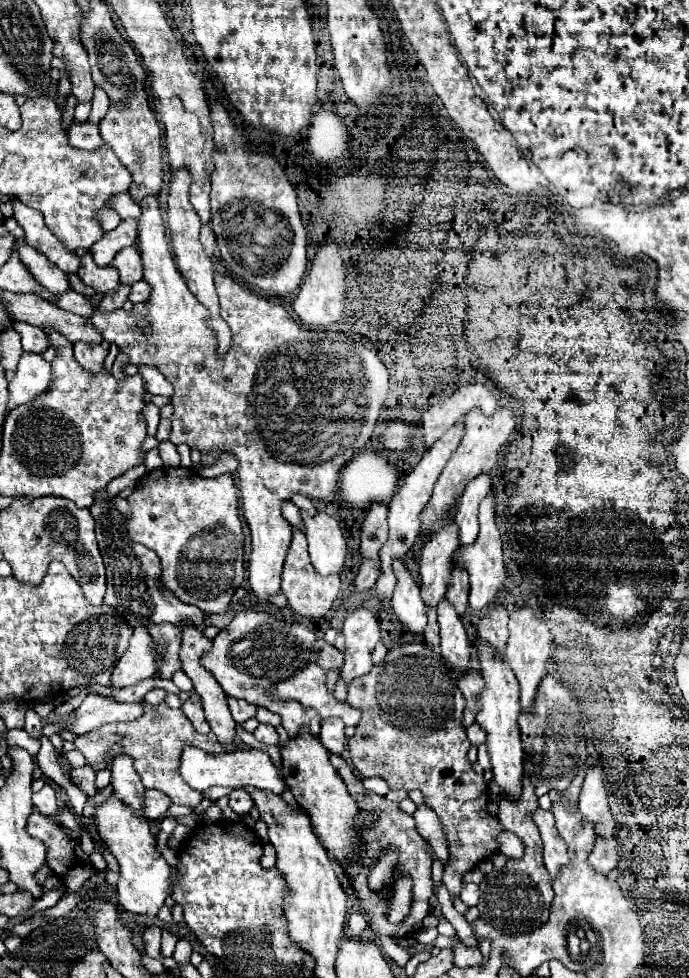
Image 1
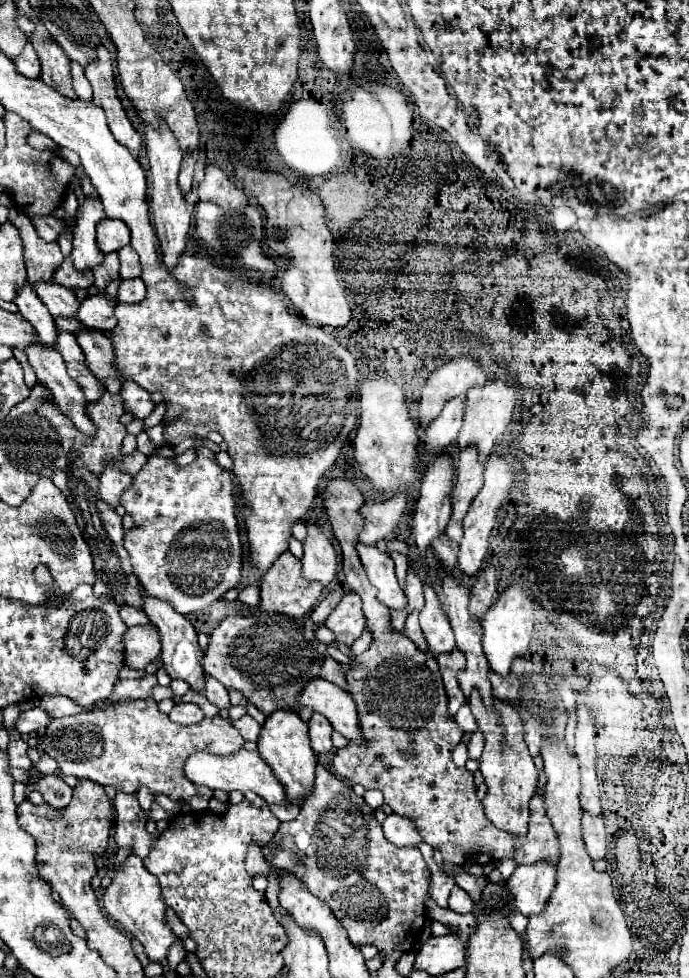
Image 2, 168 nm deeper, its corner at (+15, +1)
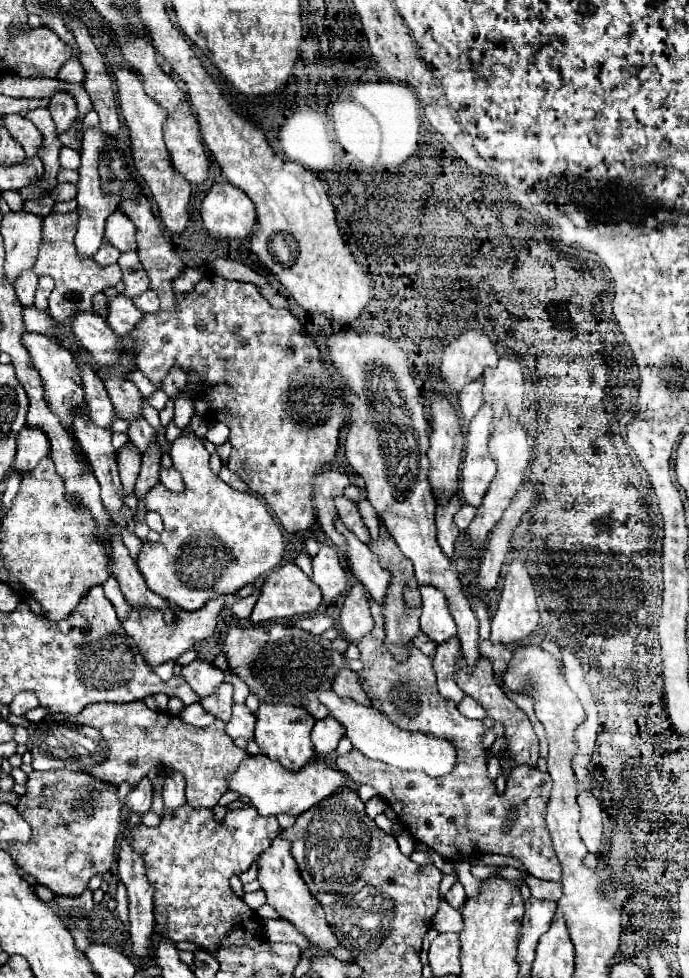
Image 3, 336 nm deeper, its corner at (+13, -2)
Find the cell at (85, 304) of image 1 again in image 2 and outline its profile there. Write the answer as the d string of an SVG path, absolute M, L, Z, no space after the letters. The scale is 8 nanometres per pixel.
M105 293L85 297L77 309L77 321L87 327L93 327L93 329L109 331L117 323L117 319L113 315L115 305L117 305L117 301L111 301Z

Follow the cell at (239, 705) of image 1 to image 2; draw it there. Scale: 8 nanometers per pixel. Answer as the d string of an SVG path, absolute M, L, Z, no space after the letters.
M205 677L205 697L217 705L219 709L231 709L231 703L229 703L229 691L219 683L215 681L213 677Z

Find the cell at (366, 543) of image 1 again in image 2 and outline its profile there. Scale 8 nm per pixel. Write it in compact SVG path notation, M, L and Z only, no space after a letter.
M335 479L331 481L325 489L325 507L333 525L333 533L341 545L343 551L343 573L347 587L353 589L361 601L363 601L363 613L367 617L367 627L373 631L373 643L371 647L355 657L351 671L347 673L347 693L353 697L357 703L359 711L359 721L361 721L361 733L365 733L365 745L353 745L353 741L347 743L347 747L341 747L335 751L333 757L333 767L335 773L345 779L349 785L361 783L365 789L379 789L385 795L385 803L389 807L405 817L415 819L419 833L423 835L423 841L429 843L433 849L439 849L443 855L443 861L449 865L487 865L495 863L501 859L513 859L517 863L535 863L541 859L551 859L557 863L559 859L559 843L555 837L555 831L551 827L551 821L545 813L543 799L541 795L533 797L529 803L528 833L525 837L515 837L505 831L499 831L485 815L483 815L483 805L475 795L475 783L473 783L473 773L467 769L455 767L451 753L463 739L463 731L459 735L459 727L453 721L453 717L447 715L447 695L445 687L441 681L441 673L437 667L437 661L419 651L411 639L407 639L403 633L397 633L391 627L390 610L377 601L377 589L369 585L369 579L365 577L365 569L361 569L361 561L357 557L357 539L363 529L363 517L359 513L361 505L365 503L361 491L347 479Z

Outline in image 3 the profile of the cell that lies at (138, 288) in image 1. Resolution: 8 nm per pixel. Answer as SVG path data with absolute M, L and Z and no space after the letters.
M147 290L145 294L137 296L133 302L135 302L135 306L139 306L143 312L157 312L157 310L159 310L159 298L157 298L157 294L155 294L153 290Z

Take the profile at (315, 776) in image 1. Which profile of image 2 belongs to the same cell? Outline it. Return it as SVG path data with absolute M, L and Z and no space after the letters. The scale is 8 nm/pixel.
M275 711L273 715L267 717L261 735L259 735L259 753L261 757L269 763L273 769L275 777L281 779L285 793L289 801L299 801L303 803L305 797L313 791L313 781L315 781L315 765L317 765L317 755L313 753L309 745L309 735L307 735L307 723L299 719L297 713L289 711Z

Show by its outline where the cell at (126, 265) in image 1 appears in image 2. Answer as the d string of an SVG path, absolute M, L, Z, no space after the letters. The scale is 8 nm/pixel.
M129 245L121 247L121 249L117 251L117 255L119 255L119 259L121 259L121 271L119 271L121 279L135 279L135 277L141 275L139 257L137 257L137 253L135 253Z

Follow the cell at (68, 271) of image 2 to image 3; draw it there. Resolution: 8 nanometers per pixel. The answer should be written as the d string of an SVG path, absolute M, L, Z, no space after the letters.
M51 212L43 218L43 244L39 248L37 262L33 266L33 272L39 276L51 276L55 280L52 296L49 297L49 313L57 326L65 330L67 336L73 336L71 332L71 314L73 312L93 312L93 296L99 292L105 292L107 288L115 288L121 280L121 268L119 266L99 266L91 258L83 258L75 252L75 232L77 232L77 212L57 214Z

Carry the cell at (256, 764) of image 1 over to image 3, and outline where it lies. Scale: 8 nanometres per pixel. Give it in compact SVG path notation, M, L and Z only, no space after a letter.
M265 754L259 756L247 756L239 770L227 778L229 790L247 796L251 804L257 808L261 816L277 816L281 812L299 816L307 812L311 806L319 804L325 798L331 798L333 794L339 794L343 788L351 788L349 780L327 760L311 760L303 766L299 772L289 772L279 762L273 762Z

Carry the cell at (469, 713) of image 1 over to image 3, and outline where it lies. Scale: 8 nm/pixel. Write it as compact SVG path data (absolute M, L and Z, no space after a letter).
M451 638L451 640L445 640L443 644L439 644L435 656L431 658L435 674L437 674L439 692L441 692L441 696L445 696L445 698L449 698L453 702L459 702L465 696L463 690L455 682L455 670L457 670L459 652L461 652L459 640Z

